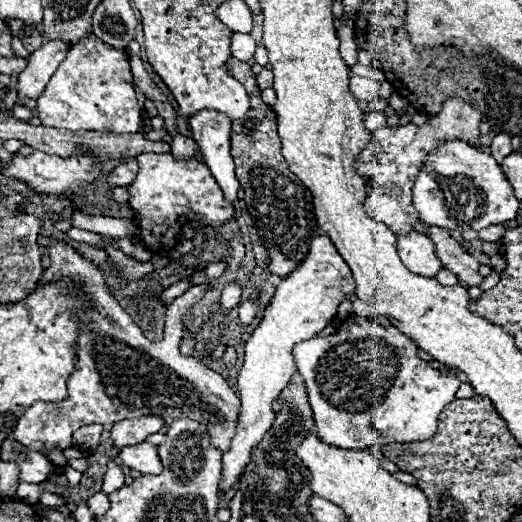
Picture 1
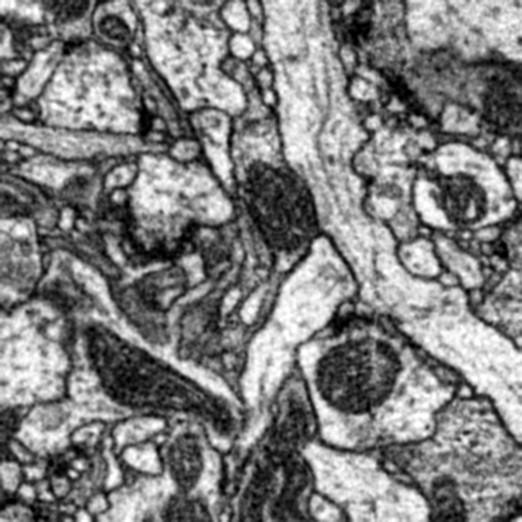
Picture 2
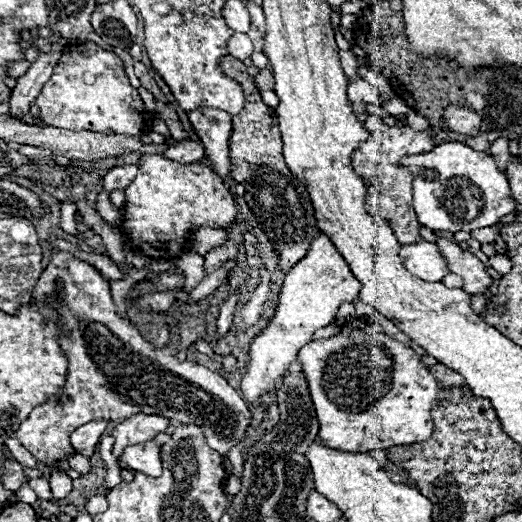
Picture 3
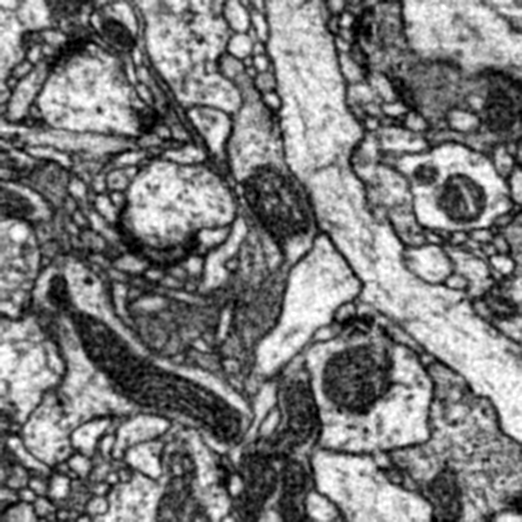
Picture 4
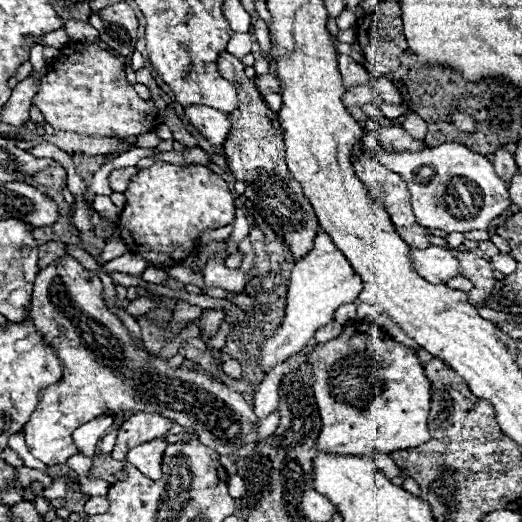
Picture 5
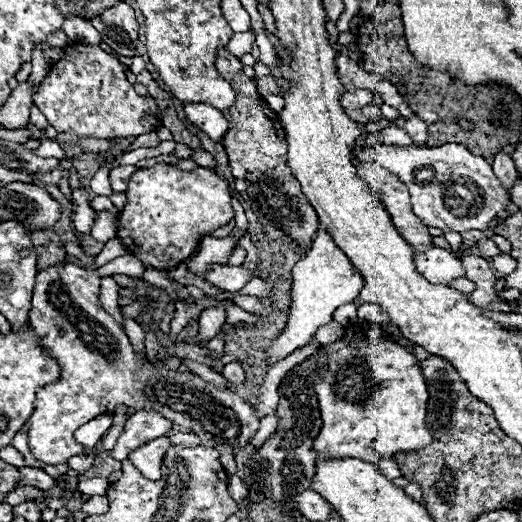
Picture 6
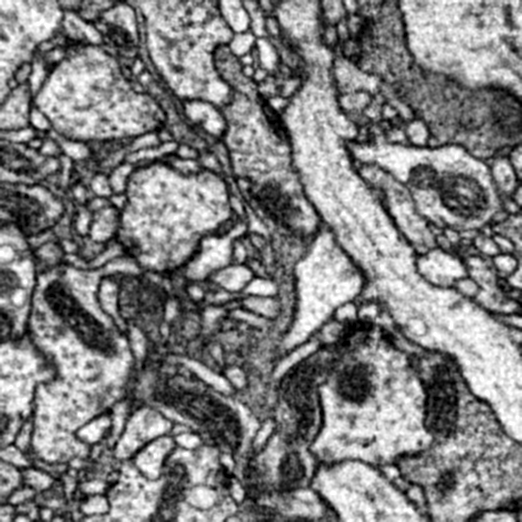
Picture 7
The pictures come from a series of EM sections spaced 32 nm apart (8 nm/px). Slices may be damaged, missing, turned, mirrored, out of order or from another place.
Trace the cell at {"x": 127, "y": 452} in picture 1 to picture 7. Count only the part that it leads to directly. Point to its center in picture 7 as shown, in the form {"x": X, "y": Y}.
{"x": 149, "y": 461}

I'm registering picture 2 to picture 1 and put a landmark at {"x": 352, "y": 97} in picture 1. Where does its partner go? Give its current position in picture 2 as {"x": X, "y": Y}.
{"x": 352, "y": 97}

